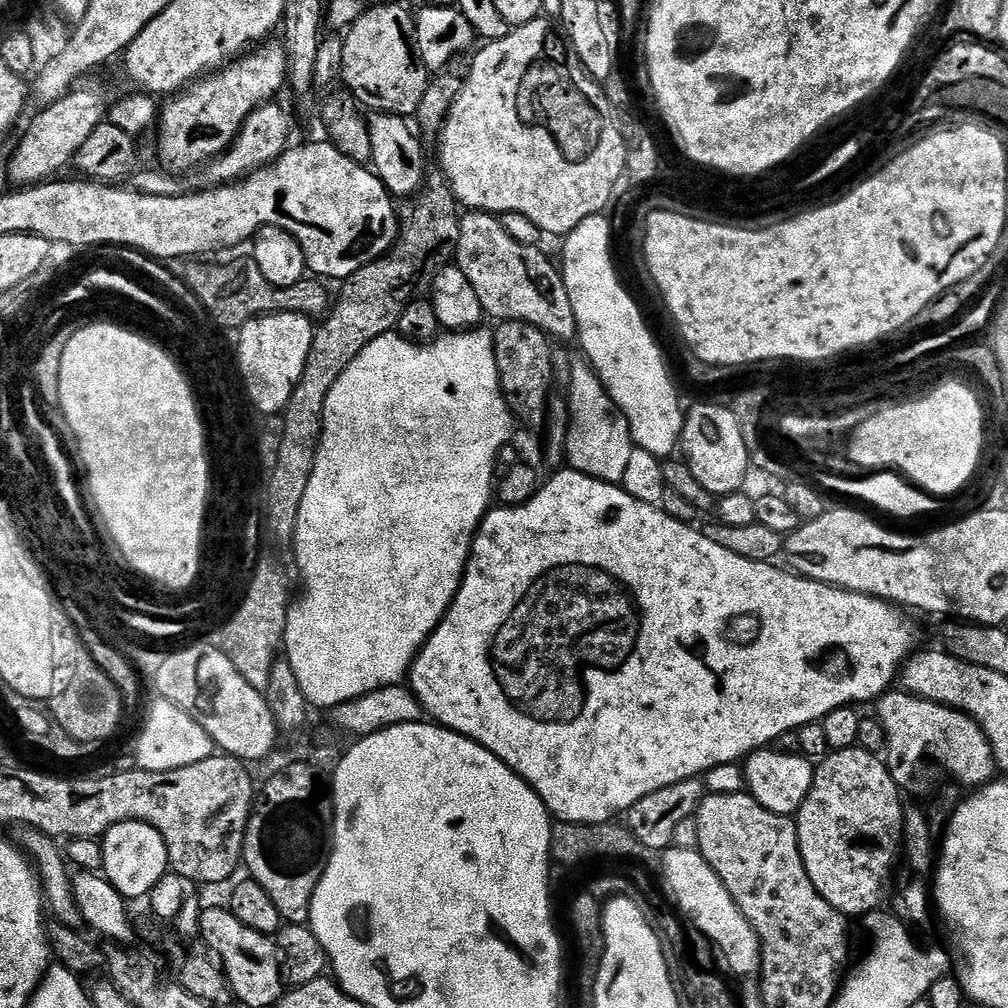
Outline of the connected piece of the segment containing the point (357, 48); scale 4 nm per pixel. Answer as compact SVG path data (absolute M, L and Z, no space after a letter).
M380 4L361 11L351 28L343 33L342 70L339 79L365 109L385 116L415 117L422 106L422 94L430 79L422 62L416 37L416 18L413 9L400 4Z

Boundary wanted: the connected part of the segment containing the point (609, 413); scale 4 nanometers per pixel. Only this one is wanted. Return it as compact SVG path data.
M573 359L572 382L567 385L566 392L568 407L571 409L567 467L607 484L622 485L622 474L626 474L626 465L634 447L630 426L587 359Z

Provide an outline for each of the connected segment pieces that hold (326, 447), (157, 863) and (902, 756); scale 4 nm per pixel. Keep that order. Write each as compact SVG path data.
M484 326L463 332L445 331L428 344L412 344L395 331L387 332L367 344L362 354L358 354L358 358L354 358L354 362L346 366L338 382L334 382L326 398L324 429L320 435L314 474L310 474L310 483L306 486L306 495L298 510L294 553L296 552L296 564L300 567L300 576L304 579L304 593L297 604L295 601L289 607L282 645L286 659L298 674L302 694L306 694L313 709L334 710L340 704L362 698L379 688L405 683L416 656L432 631L442 622L446 610L458 594L476 531L484 521L484 515L494 504L494 477L498 472L496 459L504 446L513 443L512 424L514 425L512 411L504 401L504 392L500 389L492 332L484 329Z
M127 820L104 833L102 862L102 874L112 883L114 890L118 890L118 894L128 902L143 901L170 868L162 834L158 834L154 826L137 820Z
M903 690L885 692L875 701L875 708L875 719L884 728L886 763L901 793L928 796L943 782L944 772L949 772L968 790L991 784L997 775L994 750L982 726L971 720L967 712L932 700L921 700L919 696Z

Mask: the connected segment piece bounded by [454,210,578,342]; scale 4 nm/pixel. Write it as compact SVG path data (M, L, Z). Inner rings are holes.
M470 210L461 217L454 262L474 287L487 317L498 322L525 321L562 342L577 337L577 322L563 273L537 245L511 238L497 215Z

